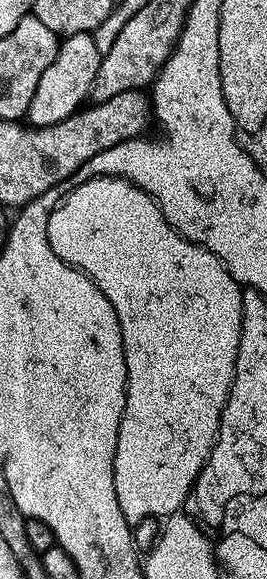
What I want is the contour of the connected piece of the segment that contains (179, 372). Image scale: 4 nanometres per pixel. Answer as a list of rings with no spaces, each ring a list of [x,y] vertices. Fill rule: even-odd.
[[[101,176],[88,179],[81,186],[72,188],[63,198],[62,203],[52,211],[48,221],[48,241],[52,251],[56,253],[70,267],[88,275],[105,295],[106,304],[119,317],[119,325],[123,333],[123,349],[127,361],[127,393],[125,394],[125,408],[119,425],[119,437],[115,445],[115,497],[119,497],[119,509],[123,509],[123,517],[131,525],[138,525],[152,515],[168,517],[182,510],[181,502],[191,495],[191,488],[196,483],[199,473],[205,468],[205,462],[217,439],[217,430],[221,427],[221,414],[229,400],[229,390],[233,384],[235,361],[239,353],[241,340],[241,318],[244,317],[241,304],[242,286],[234,279],[231,272],[224,267],[205,247],[190,239],[182,237],[178,231],[165,220],[156,201],[146,194],[141,187],[133,185],[128,179],[117,176]]]

